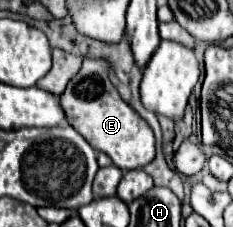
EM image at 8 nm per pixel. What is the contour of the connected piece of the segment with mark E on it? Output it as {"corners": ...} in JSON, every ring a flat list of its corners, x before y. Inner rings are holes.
{"corners":[[84,59,78,75,68,83,58,103,66,115,66,123,72,125,94,149,106,153,122,171,142,169,154,159,154,133,150,125,122,101,110,79,108,63,102,59]]}

